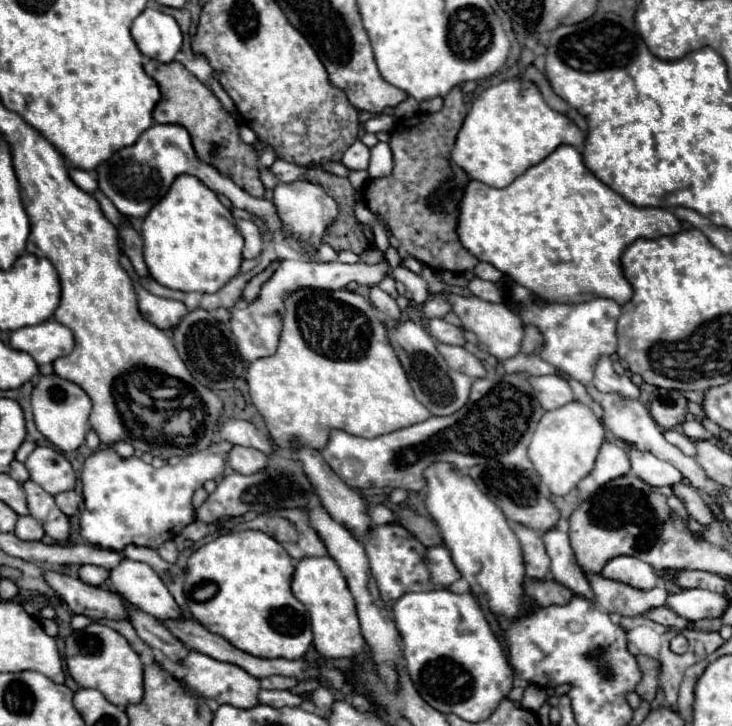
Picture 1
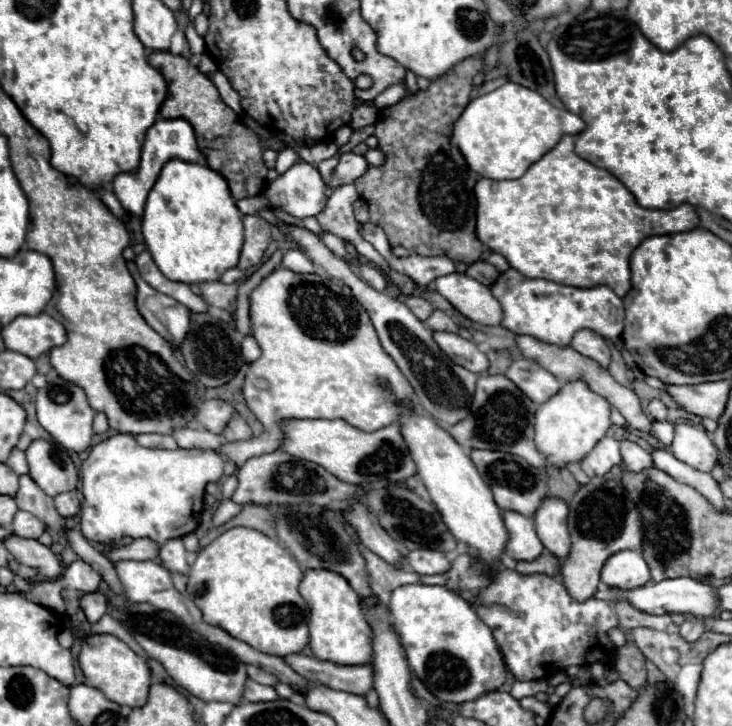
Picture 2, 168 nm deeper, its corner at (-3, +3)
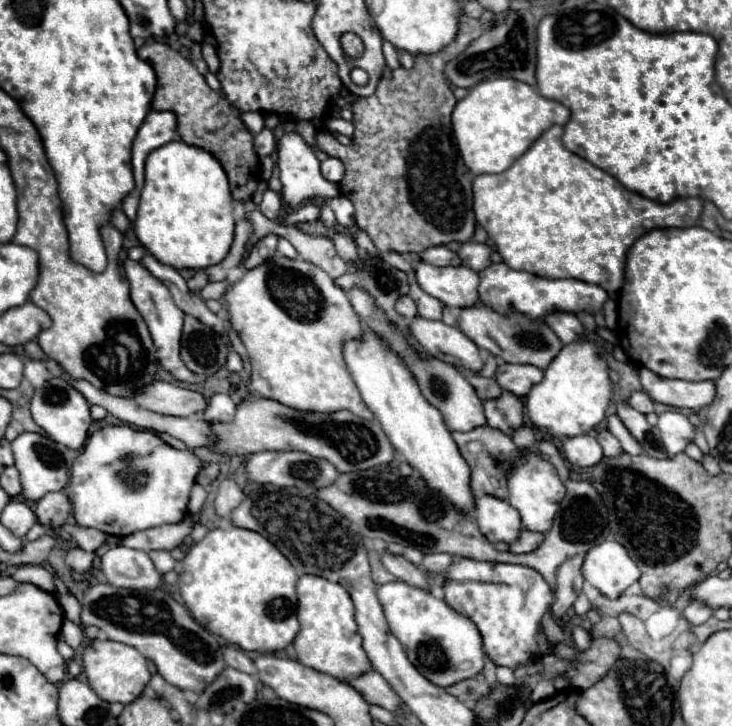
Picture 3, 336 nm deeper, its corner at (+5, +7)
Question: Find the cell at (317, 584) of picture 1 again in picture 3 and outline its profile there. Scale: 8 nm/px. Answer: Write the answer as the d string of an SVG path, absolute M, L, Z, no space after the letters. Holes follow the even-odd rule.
M304 574L296 586L298 592L298 622L300 632L294 640L298 660L318 672L330 674L338 680L356 678L372 668L362 648L362 638L354 620L354 604L344 586L320 576Z

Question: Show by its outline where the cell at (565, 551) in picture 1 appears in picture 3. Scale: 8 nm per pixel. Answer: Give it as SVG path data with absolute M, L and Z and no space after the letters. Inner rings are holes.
M522 450L522 452L528 456L528 462L522 466L516 466L508 476L508 490L510 490L508 502L520 512L522 524L526 530L546 534L552 528L552 520L560 508L560 502L566 494L566 488L560 482L560 476L550 462L542 460L536 454L530 454L526 450Z

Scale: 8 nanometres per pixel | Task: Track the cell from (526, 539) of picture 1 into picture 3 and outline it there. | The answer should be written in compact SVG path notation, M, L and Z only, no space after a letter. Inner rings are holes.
M480 496L476 498L474 516L476 516L480 532L492 544L496 542L514 544L520 538L520 532L522 532L520 514L506 500L492 498L492 496Z

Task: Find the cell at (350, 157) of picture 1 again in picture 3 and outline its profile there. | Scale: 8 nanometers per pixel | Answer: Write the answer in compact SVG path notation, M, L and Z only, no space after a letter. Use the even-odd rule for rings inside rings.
M326 158L322 162L322 176L330 182L340 182L344 178L344 164L340 158Z

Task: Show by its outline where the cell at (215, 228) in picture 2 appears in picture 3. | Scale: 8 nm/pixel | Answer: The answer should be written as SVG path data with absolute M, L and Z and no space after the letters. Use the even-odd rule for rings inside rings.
M172 140L160 148L156 148L146 160L146 182L140 196L138 216L134 220L134 232L142 246L162 264L172 266L176 270L190 268L200 270L222 262L234 240L234 206L232 194L228 188L228 178L206 150L196 150L196 146L184 146L184 142Z

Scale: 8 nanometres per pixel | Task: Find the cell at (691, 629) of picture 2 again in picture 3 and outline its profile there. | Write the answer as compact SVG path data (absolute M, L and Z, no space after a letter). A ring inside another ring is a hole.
M692 600L692 602L684 608L682 616L684 616L692 626L700 626L700 624L704 624L704 622L712 616L712 610L708 610L702 602Z

